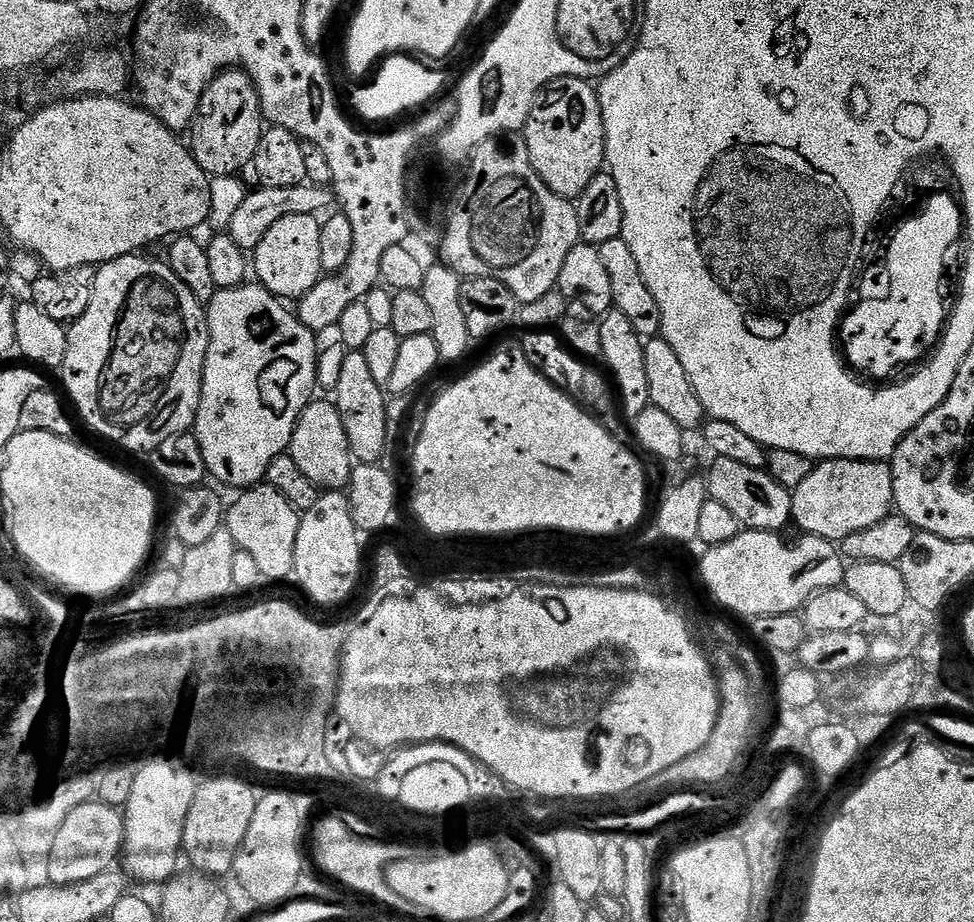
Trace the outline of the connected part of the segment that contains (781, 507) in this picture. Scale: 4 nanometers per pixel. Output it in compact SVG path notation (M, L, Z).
M730 458L713 459L712 469L706 473L708 495L713 500L722 502L734 518L748 530L757 532L779 533L780 528L790 524L792 520L792 493L783 488L767 471L742 466L742 462L734 462Z

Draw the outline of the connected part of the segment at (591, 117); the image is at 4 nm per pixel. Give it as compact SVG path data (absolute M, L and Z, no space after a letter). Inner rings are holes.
M573 80L547 93L548 101L537 103L532 109L532 117L523 129L522 137L528 143L527 163L536 171L536 179L545 184L556 196L579 198L590 186L595 176L601 175L605 167L604 159L604 123L602 122L602 106L597 89L583 80Z

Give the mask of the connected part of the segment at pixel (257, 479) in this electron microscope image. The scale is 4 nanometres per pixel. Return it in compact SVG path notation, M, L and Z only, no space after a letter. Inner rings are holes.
M252 282L247 286L217 291L212 298L212 303L206 308L206 312L208 312L208 336L206 332L208 353L204 359L202 394L194 425L194 435L202 450L202 458L208 467L208 476L211 479L221 480L224 484L229 484L230 487L236 488L235 490L247 490L261 483L267 477L270 462L274 462L274 458L285 455L289 451L298 418L305 406L312 403L314 399L312 391L316 388L316 344L306 336L308 335L307 329L304 328L299 319L293 313L291 316L283 307L287 308L272 293L260 287L259 283Z

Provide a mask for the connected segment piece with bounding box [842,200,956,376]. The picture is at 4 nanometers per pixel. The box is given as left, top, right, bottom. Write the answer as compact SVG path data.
M936 200L936 204L932 204L932 208L924 212L924 216L920 216L920 220L912 220L912 224L908 224L908 228L904 228L904 232L899 232L894 237L894 242L887 245L892 252L892 300L888 300L888 304L868 304L868 308L860 308L860 312L856 312L852 320L848 320L848 328L844 328L844 340L848 340L848 349L842 356L857 373L865 372L868 376L888 376L891 372L906 367L907 364L915 365L917 363L915 360L920 355L923 357L929 350L935 349L940 339L936 332L936 328L940 328L940 296L936 296L936 280L940 280L940 260L944 260L944 252L948 252L948 244L952 244L952 240L956 240L956 208L952 208L948 200Z

